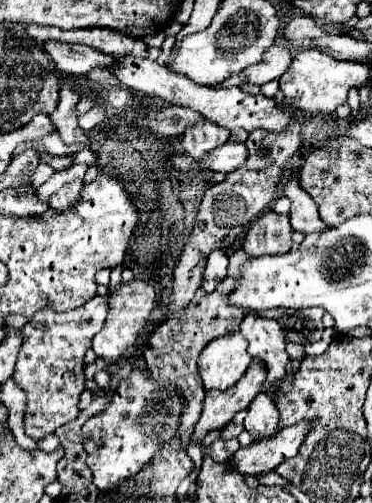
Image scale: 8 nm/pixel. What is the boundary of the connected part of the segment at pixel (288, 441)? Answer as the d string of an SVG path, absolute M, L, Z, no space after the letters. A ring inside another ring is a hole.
M300 421L292 427L284 427L280 433L276 433L268 441L252 443L248 447L240 447L232 459L228 461L228 467L242 471L244 475L256 475L262 471L276 469L282 461L296 457L304 437L310 433L312 421Z

